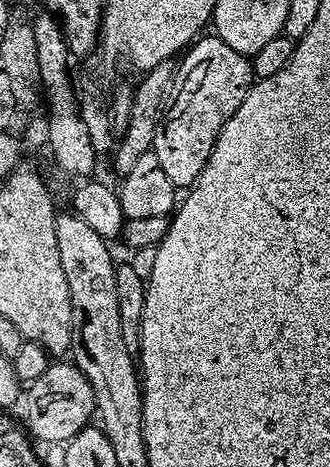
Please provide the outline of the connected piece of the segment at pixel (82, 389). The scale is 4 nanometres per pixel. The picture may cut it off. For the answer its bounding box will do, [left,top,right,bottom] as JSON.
[28,362,97,445]

